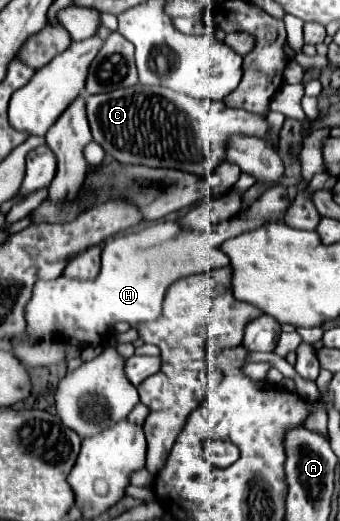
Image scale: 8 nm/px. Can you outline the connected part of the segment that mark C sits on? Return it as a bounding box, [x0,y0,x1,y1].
[85,83,279,177]

